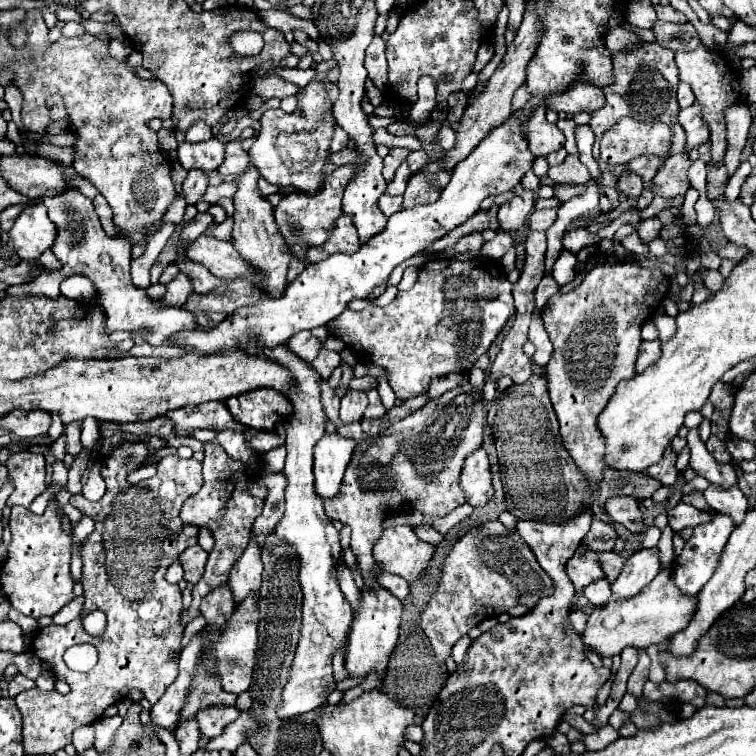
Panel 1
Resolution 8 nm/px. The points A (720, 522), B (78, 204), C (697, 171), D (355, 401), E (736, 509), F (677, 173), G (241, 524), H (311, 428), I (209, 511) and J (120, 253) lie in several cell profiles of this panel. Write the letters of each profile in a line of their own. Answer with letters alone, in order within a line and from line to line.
A
B J
C
D
E
F
G I
H

